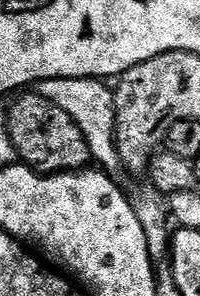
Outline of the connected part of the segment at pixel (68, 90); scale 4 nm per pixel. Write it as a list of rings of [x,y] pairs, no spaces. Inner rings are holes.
[[[50,78],[41,80],[35,85],[35,95],[54,102],[54,106],[62,106],[74,122],[78,122],[78,130],[86,138],[86,146],[90,146],[93,161],[103,171],[107,172],[117,184],[127,185],[130,174],[124,168],[122,158],[116,145],[116,94],[111,87],[107,88],[105,81],[100,78]],[[100,163],[100,164],[99,164]]]

